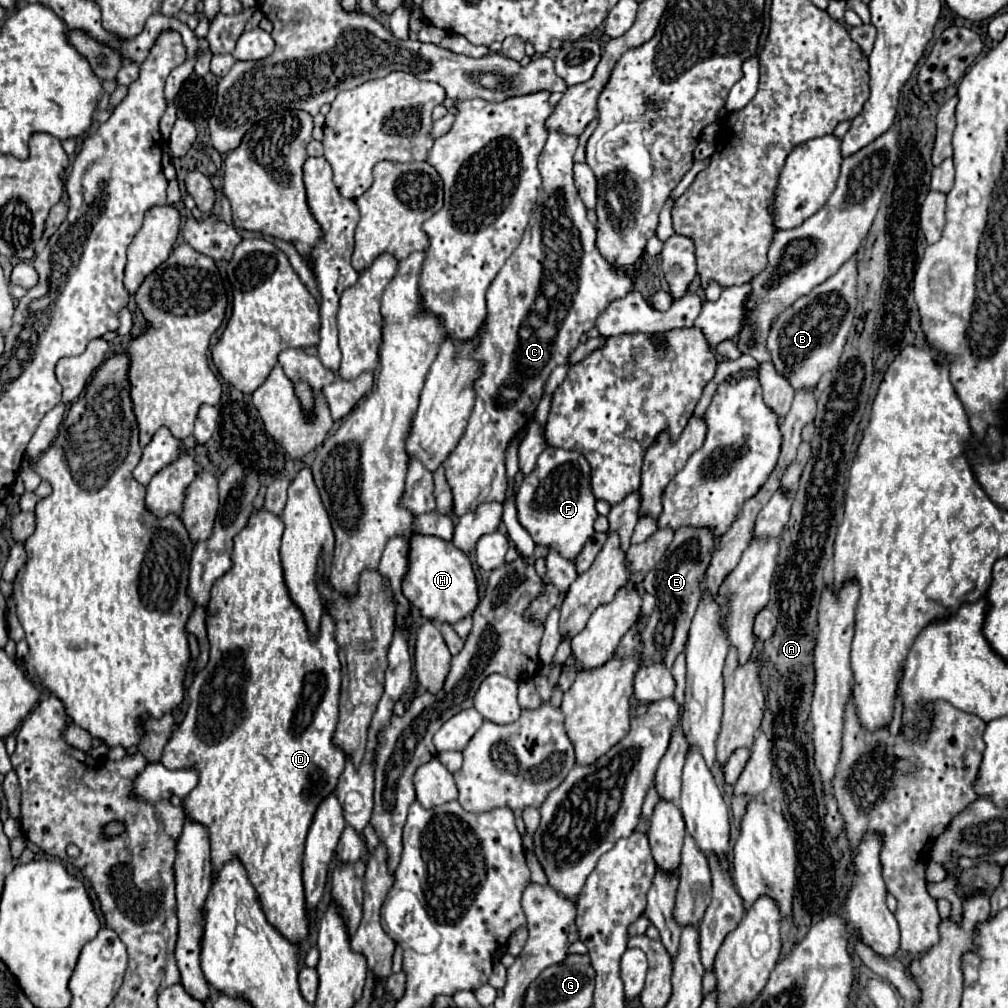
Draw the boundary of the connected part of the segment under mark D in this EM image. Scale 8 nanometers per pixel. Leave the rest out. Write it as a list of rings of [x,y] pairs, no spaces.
[[[261,509],[251,515],[247,527],[235,535],[233,565],[213,583],[205,617],[211,657],[187,691],[187,715],[165,745],[161,763],[167,769],[199,771],[199,783],[183,799],[183,809],[189,821],[201,823],[209,831],[213,873],[219,873],[225,863],[239,859],[257,891],[267,921],[287,941],[299,945],[309,933],[309,911],[301,879],[305,835],[321,799],[335,791],[345,767],[345,755],[331,741],[337,725],[341,687],[333,617],[323,611],[319,637],[311,641],[303,613],[291,601],[283,581],[279,561],[281,533],[283,521]]]

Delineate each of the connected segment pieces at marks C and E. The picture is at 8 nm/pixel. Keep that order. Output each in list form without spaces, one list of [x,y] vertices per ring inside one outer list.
[[[549,133],[549,139],[543,147],[543,153],[539,157],[539,173],[543,177],[543,183],[539,187],[539,195],[537,195],[537,205],[531,213],[531,221],[525,229],[525,235],[523,235],[523,241],[519,243],[519,247],[515,249],[515,253],[509,257],[509,261],[505,263],[505,267],[501,269],[501,273],[495,277],[495,281],[491,283],[489,291],[487,291],[487,319],[481,327],[481,331],[475,335],[475,349],[473,349],[473,359],[477,361],[479,365],[479,377],[475,379],[475,405],[473,405],[473,411],[471,411],[471,417],[469,417],[469,423],[467,423],[467,429],[459,441],[459,445],[453,449],[453,453],[445,459],[443,467],[445,467],[445,477],[447,477],[447,483],[451,487],[451,493],[453,493],[453,513],[457,517],[465,515],[465,513],[471,513],[473,509],[477,509],[481,503],[489,503],[489,501],[499,501],[503,503],[505,499],[505,489],[507,489],[507,479],[505,479],[505,449],[507,449],[507,443],[533,419],[533,413],[537,409],[537,403],[543,395],[543,385],[545,385],[545,379],[549,377],[549,373],[557,367],[557,365],[563,365],[571,353],[571,349],[575,349],[579,345],[579,337],[593,329],[593,321],[597,319],[597,309],[601,309],[601,305],[607,305],[609,301],[617,299],[617,297],[623,297],[625,293],[629,293],[629,289],[633,289],[633,279],[623,275],[623,273],[615,273],[613,267],[597,253],[597,247],[595,247],[595,227],[589,223],[587,219],[587,209],[577,193],[577,187],[573,185],[573,153],[577,149],[577,137],[571,137],[571,135],[563,135],[563,133]]]
[[[677,529],[669,549],[665,551],[665,557],[645,575],[643,587],[645,591],[657,597],[657,607],[651,613],[651,619],[641,633],[643,641],[641,665],[665,663],[667,667],[671,667],[675,657],[683,651],[693,613],[699,605],[697,581],[701,573],[707,569],[715,545],[717,541],[713,541],[713,537],[705,533],[705,529]]]

